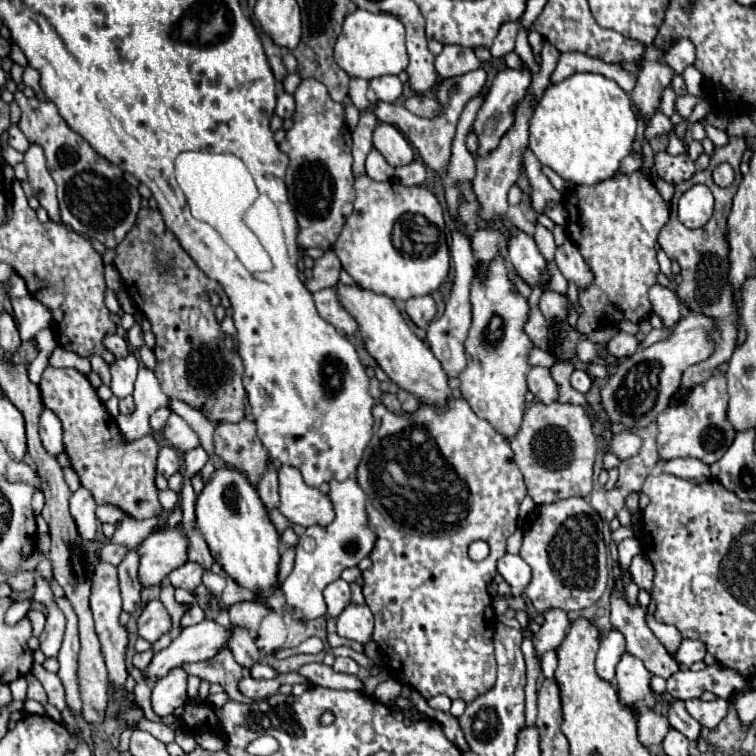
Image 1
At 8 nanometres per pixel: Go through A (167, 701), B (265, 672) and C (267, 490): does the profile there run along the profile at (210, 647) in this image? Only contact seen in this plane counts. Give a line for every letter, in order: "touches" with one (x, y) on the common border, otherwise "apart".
A: touches (167, 672)
B: apart
C: apart

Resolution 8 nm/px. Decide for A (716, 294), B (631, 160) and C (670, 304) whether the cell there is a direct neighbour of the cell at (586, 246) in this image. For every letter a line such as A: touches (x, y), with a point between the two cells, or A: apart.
A: touches (666, 222)
B: touches (627, 174)
C: touches (648, 297)

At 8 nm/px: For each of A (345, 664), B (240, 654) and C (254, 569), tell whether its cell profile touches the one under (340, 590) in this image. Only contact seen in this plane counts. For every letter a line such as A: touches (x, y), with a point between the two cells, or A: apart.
A: apart
B: apart
C: apart

